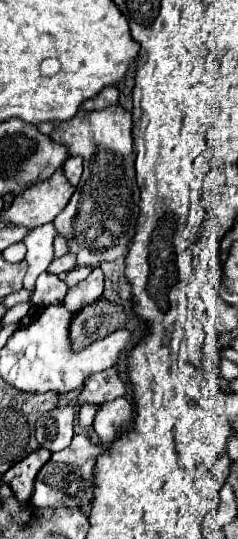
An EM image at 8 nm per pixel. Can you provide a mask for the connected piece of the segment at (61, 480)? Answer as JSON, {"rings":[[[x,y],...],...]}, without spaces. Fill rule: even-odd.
{"rings":[[[74,436],[72,444],[66,450],[54,452],[52,458],[42,466],[38,472],[38,478],[34,480],[34,494],[30,498],[30,504],[38,508],[48,506],[70,506],[70,508],[82,508],[90,504],[94,486],[92,486],[92,472],[96,464],[96,456],[102,452],[98,444],[92,444],[88,436]]]}

